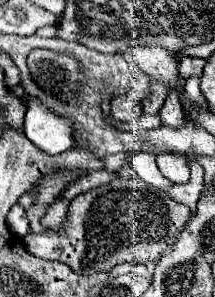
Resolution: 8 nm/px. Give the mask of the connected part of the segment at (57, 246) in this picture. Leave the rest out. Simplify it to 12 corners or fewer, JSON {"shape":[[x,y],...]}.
{"shape":[[127,164],[25,248],[93,276],[157,262],[191,210]]}

